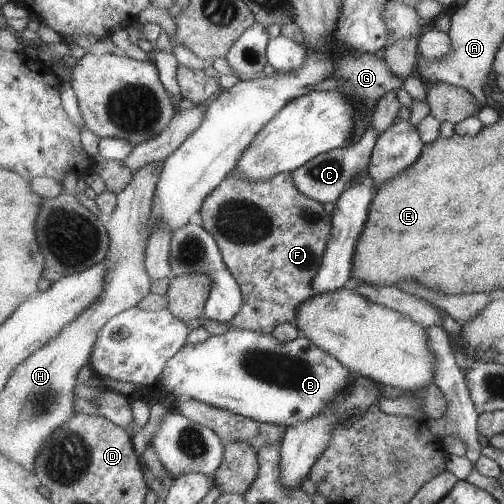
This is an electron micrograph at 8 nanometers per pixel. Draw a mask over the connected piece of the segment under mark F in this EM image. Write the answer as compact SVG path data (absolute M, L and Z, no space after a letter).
M291 172L273 176L271 180L249 182L233 176L225 180L203 202L200 211L203 226L218 240L224 260L243 291L243 308L231 320L231 327L249 329L263 334L272 332L283 323L297 323L299 306L315 296L313 280L321 270L323 253L331 242L334 216L329 214L323 203L305 196L293 180Z

